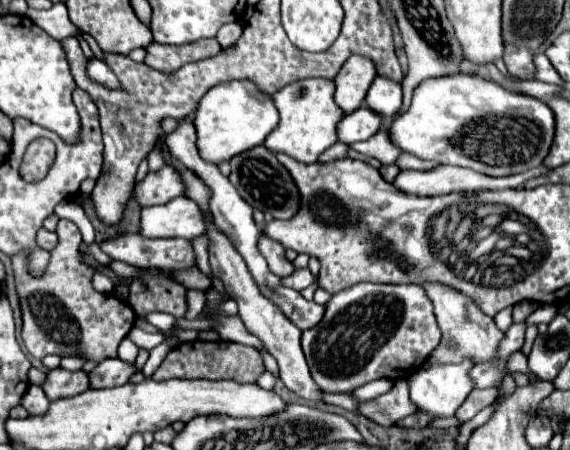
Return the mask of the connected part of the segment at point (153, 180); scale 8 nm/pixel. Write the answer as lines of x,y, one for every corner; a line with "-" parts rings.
169,166
149,172
141,182
135,184
135,200
139,206
165,204
177,196
183,196
183,184
177,172

